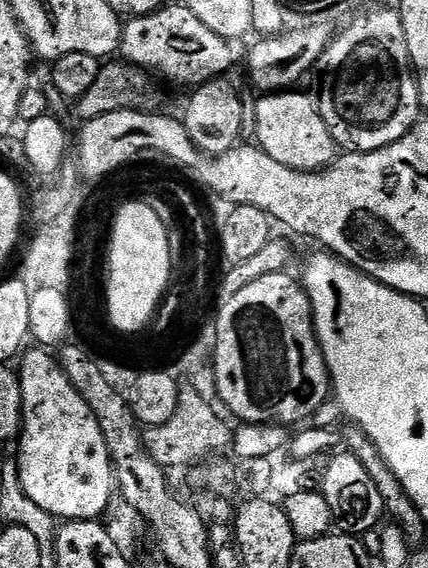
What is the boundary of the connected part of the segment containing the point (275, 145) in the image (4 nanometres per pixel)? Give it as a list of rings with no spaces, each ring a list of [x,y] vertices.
[[[269,92],[251,110],[253,126],[257,129],[256,145],[261,147],[271,160],[279,160],[292,170],[324,170],[335,161],[335,143],[323,116],[317,111],[316,101],[297,92]]]

